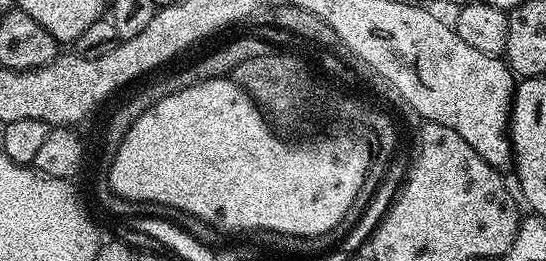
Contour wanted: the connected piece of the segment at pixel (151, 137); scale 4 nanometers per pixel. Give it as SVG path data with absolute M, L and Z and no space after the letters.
M226 83L203 84L201 88L191 89L190 92L179 93L174 99L162 101L153 112L146 113L142 120L133 122L131 129L124 135L120 142L119 149L112 153L114 161L110 164L110 174L108 181L111 190L120 198L135 200L136 202L164 203L165 206L176 207L178 210L187 211L188 214L196 215L204 222L211 223L219 229L222 234L236 232L232 234L247 234L256 231L278 231L280 234L300 235L300 236L320 236L331 231L334 226L347 214L348 208L352 206L356 198L357 191L361 188L361 178L363 168L366 164L366 150L360 148L352 152L356 154L356 162L352 162L352 170L338 170L340 166L330 166L330 162L342 162L342 160L320 160L320 162L308 162L306 158L296 158L290 156L290 152L284 150L282 144L277 140L271 140L269 132L263 127L258 114L251 107L250 101L242 95L233 85Z

